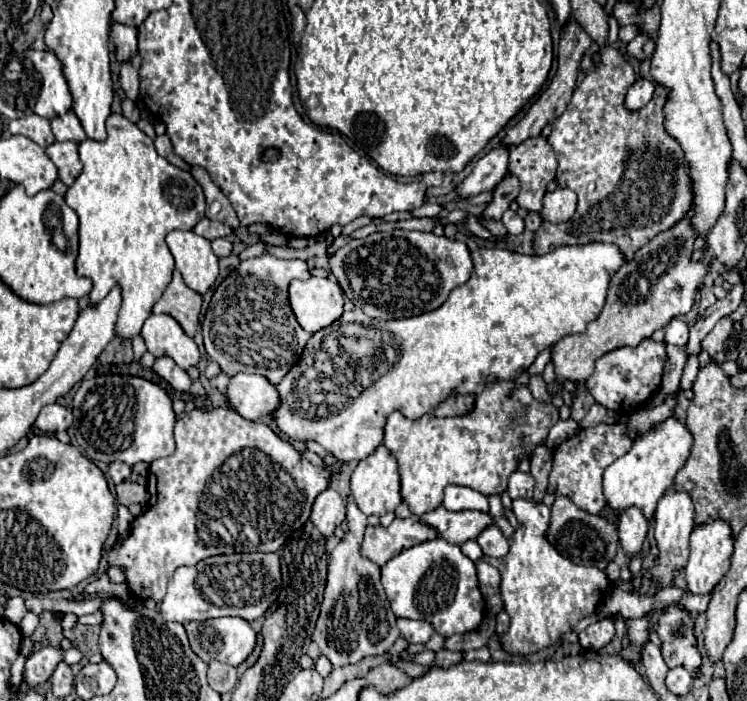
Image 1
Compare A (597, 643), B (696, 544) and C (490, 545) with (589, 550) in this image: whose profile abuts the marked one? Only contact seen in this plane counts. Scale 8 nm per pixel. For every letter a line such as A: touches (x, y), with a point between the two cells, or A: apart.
A: apart
B: apart
C: apart

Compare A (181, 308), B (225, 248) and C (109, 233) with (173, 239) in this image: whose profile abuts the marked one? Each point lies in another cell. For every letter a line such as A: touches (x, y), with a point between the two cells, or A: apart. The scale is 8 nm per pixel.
A: touches (187, 284)
B: touches (213, 250)
C: touches (169, 247)

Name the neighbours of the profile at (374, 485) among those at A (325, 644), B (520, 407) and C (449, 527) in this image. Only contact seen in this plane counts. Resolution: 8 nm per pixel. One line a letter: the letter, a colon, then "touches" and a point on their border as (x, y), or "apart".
A: touches (357, 505)
B: touches (397, 469)
C: apart

